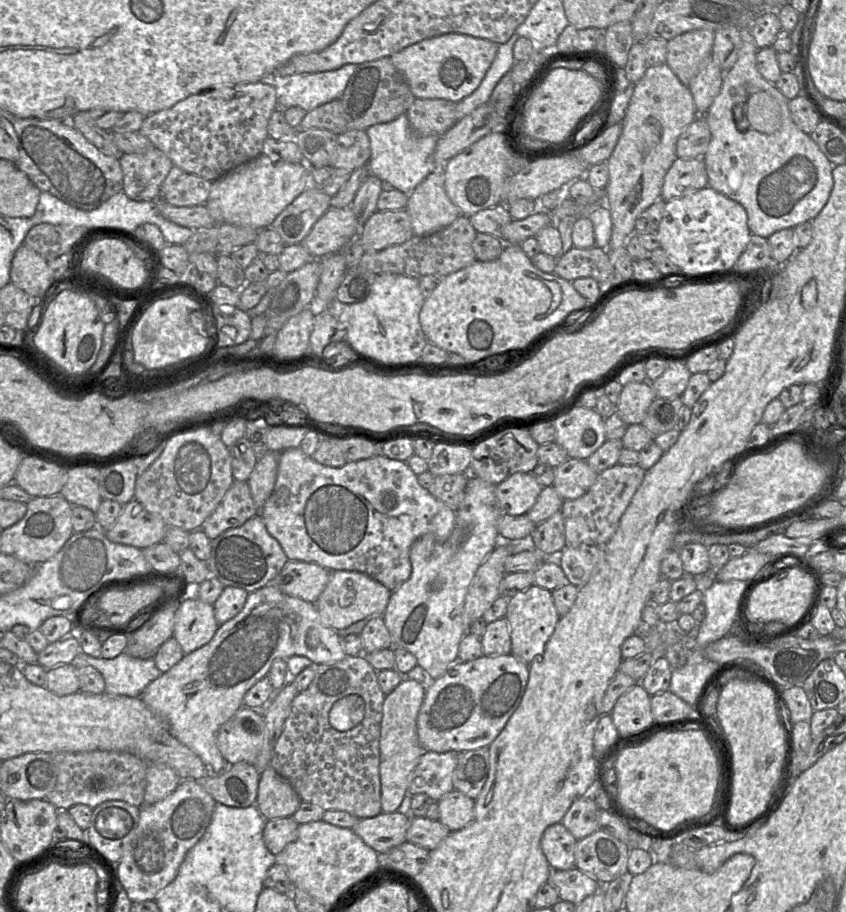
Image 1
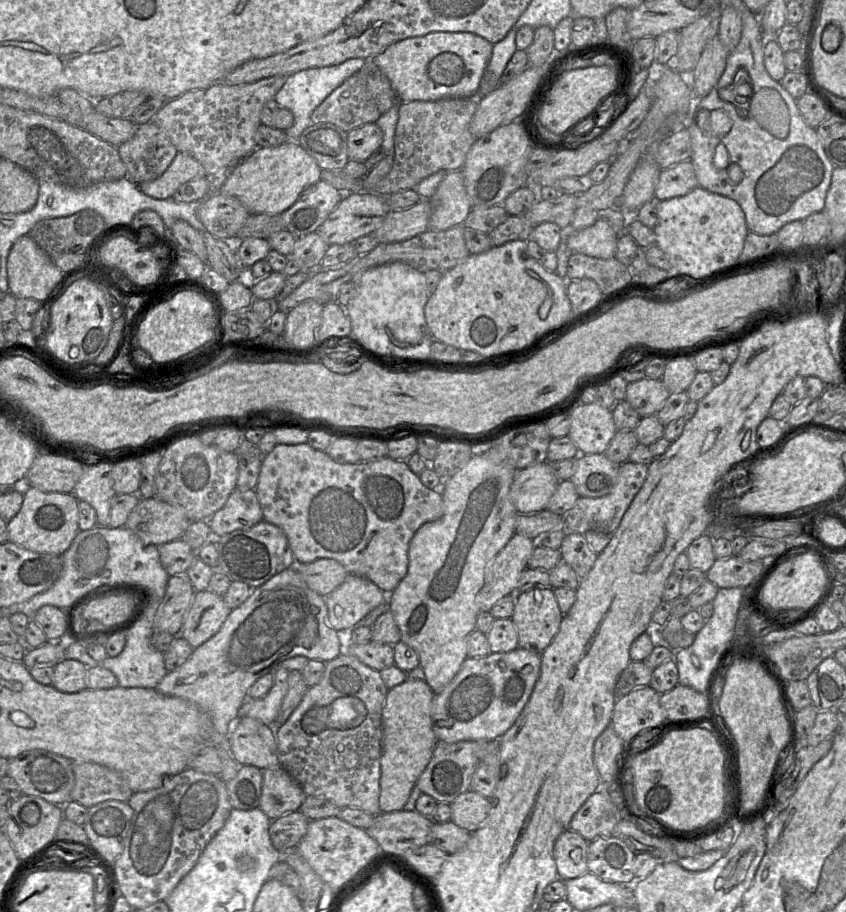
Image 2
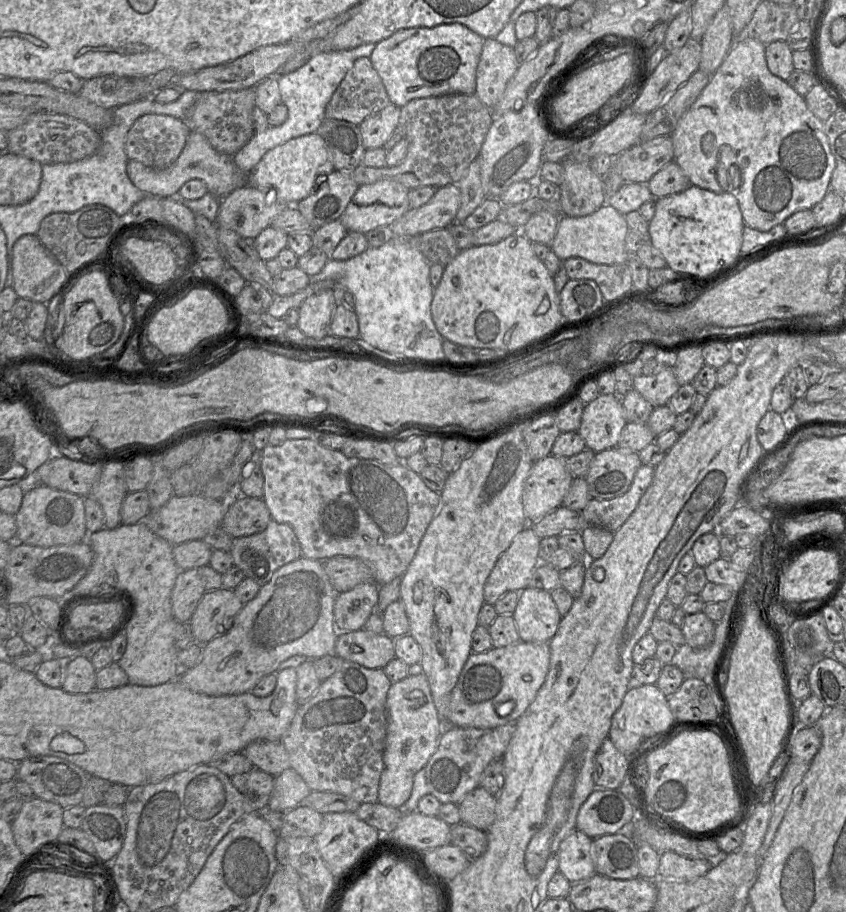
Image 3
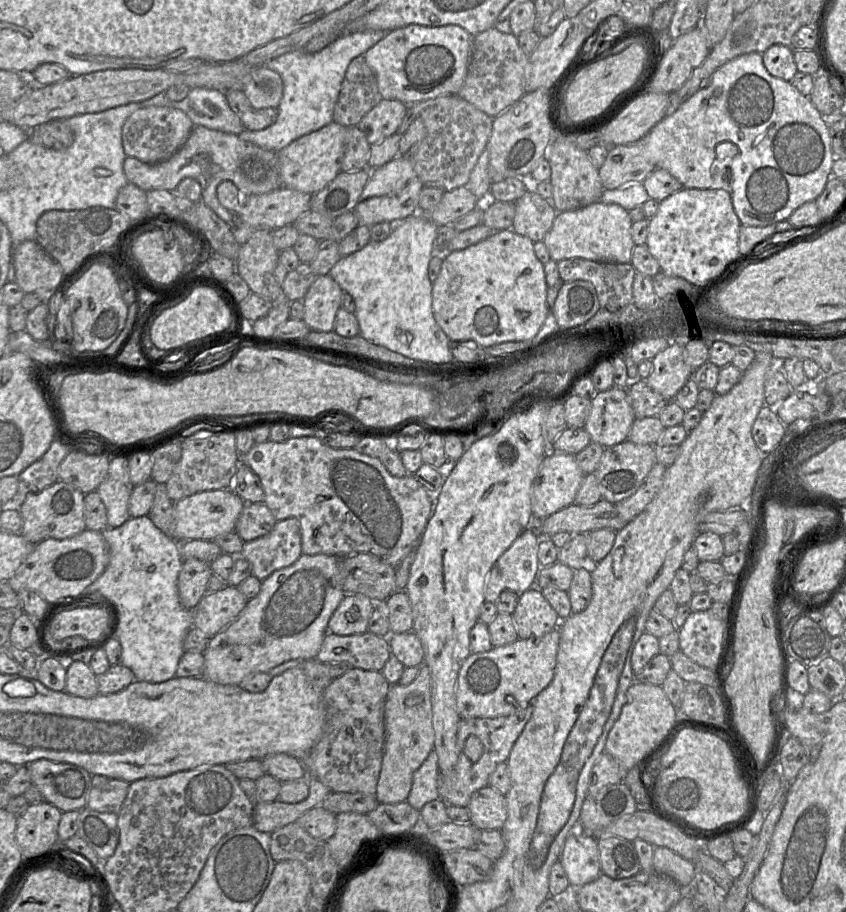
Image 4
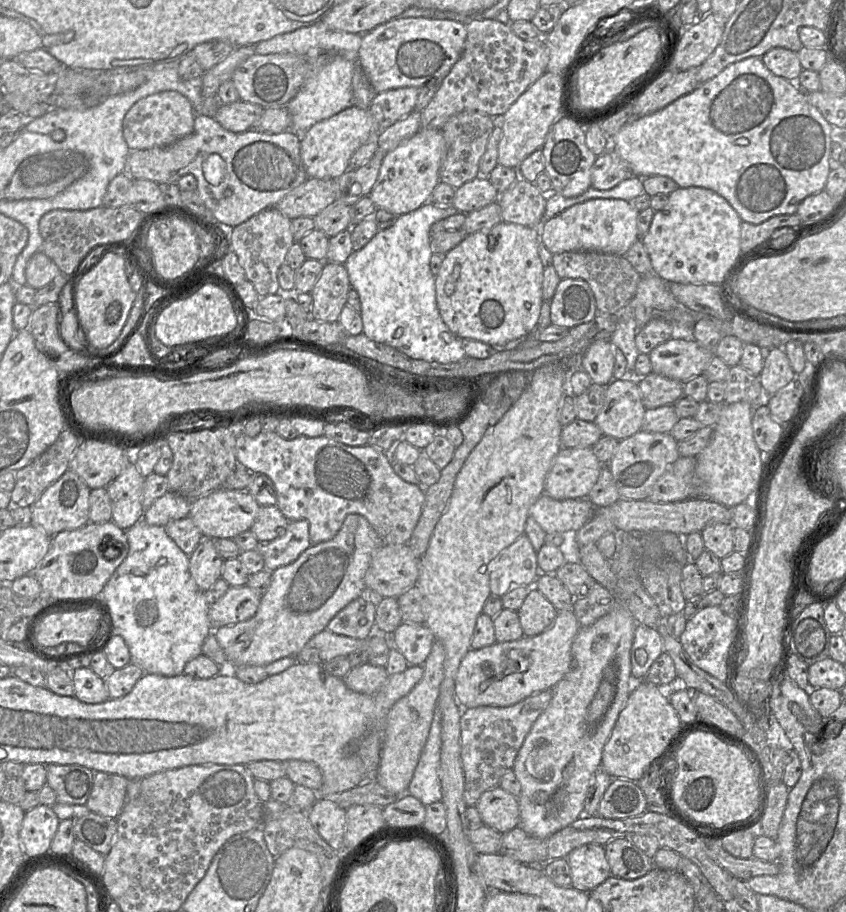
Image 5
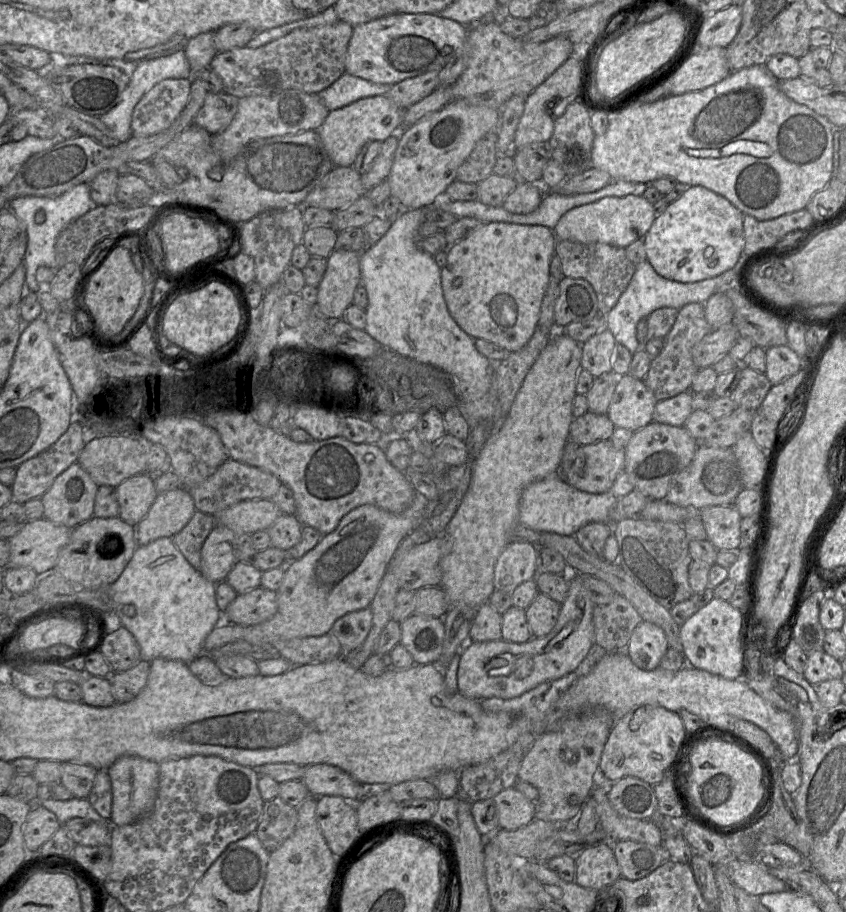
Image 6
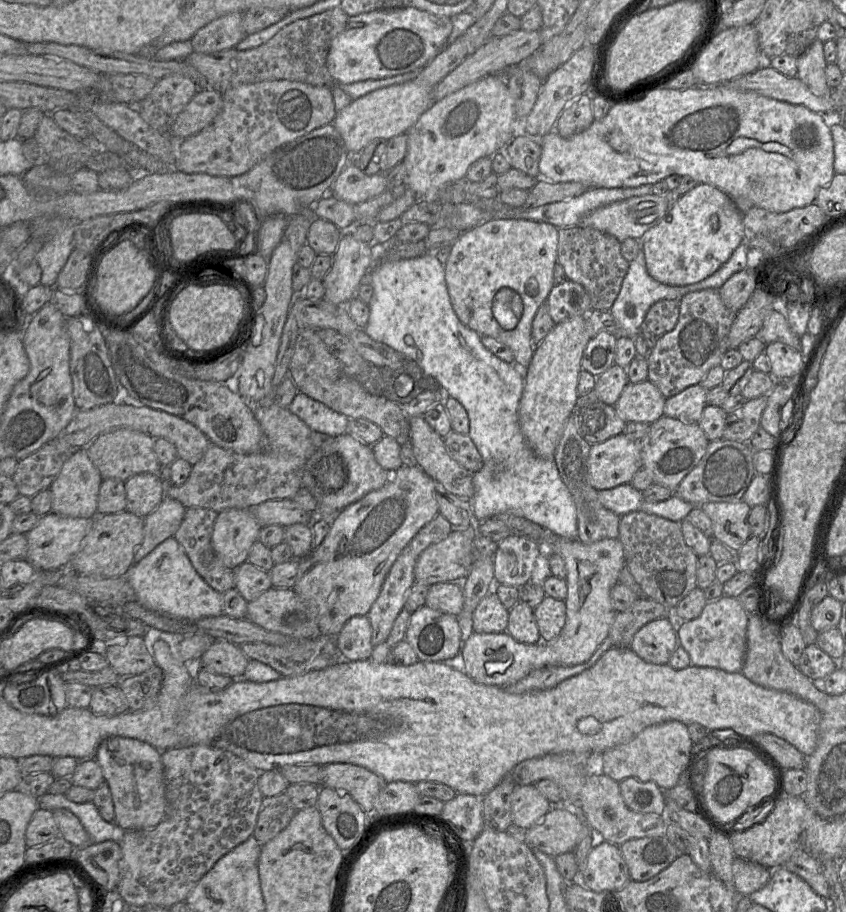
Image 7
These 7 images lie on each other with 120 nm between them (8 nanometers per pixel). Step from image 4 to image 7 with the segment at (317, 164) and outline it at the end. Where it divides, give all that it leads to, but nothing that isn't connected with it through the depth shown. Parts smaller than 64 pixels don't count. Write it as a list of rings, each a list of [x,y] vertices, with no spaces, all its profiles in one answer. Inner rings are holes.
[[[408,81],[372,91],[336,112],[332,124],[341,134],[349,155],[355,157],[373,140],[389,140],[406,133],[434,102],[432,90]]]

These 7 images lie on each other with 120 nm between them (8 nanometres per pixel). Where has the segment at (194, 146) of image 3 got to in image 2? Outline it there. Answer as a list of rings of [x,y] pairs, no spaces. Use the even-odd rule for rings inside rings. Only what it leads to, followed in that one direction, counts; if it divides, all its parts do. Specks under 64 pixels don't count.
[[[177,153],[167,170],[157,179],[138,185],[140,191],[155,199],[172,198],[176,190],[193,178],[206,177],[202,164],[191,154]]]

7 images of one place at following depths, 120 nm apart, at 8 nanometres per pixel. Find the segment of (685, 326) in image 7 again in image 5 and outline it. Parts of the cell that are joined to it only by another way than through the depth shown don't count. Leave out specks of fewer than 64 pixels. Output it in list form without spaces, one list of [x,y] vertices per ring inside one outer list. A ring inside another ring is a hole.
[[[654,372],[637,378],[637,383],[646,409],[673,405],[684,395],[684,382]]]

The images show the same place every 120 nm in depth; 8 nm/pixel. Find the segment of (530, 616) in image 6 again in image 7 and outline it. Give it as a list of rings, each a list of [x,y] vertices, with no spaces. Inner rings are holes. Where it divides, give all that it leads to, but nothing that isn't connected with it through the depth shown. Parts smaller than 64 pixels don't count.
[[[548,595],[534,608],[534,615],[541,635],[541,641],[554,640],[561,633],[566,622],[566,603]]]

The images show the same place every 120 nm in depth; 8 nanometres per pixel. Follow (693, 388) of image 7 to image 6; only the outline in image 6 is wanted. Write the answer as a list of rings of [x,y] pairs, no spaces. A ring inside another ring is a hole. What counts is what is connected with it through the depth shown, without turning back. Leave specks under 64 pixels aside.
[[[688,390],[674,397],[657,401],[653,412],[653,421],[673,426],[684,426],[686,419],[693,411],[693,393]]]

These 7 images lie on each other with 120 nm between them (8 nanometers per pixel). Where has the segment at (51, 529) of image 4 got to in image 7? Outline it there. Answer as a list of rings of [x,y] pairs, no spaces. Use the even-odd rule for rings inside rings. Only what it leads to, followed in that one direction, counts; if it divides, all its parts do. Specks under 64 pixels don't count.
[[[86,448],[76,449],[65,461],[59,474],[49,487],[52,512],[73,518],[95,518],[102,481],[101,474],[89,458]]]

